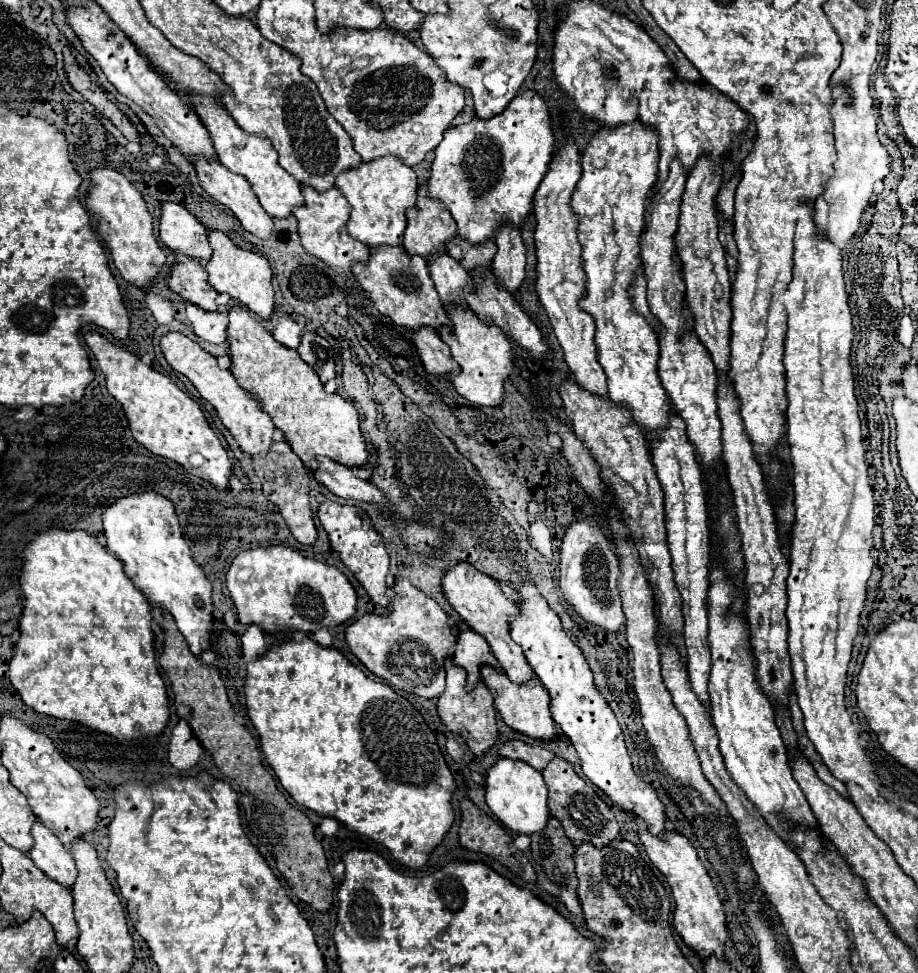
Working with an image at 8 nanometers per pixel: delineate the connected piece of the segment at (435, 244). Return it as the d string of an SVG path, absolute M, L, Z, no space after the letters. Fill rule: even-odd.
M420 184L416 206L406 210L408 226L404 230L404 248L410 256L418 254L428 258L436 250L446 248L446 240L452 240L456 234L456 222L440 204L428 196L428 184Z

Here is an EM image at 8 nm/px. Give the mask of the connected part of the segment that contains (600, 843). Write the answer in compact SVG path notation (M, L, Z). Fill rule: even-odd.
M554 758L548 768L542 772L544 782L548 786L548 806L550 814L560 820L564 834L578 846L582 842L592 844L594 848L604 848L618 836L618 824L612 814L612 810L606 806L606 802L596 794L592 786L588 786L574 770L572 766L562 760Z

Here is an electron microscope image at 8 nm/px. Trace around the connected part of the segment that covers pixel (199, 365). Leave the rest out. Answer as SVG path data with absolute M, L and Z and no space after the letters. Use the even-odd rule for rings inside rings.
M178 332L162 336L162 352L164 352L166 362L172 366L172 370L184 374L194 384L194 388L200 392L200 396L214 406L222 424L230 430L230 434L236 438L236 442L240 444L240 448L246 454L254 456L254 454L264 454L270 450L270 446L274 442L272 440L274 424L268 418L268 414L260 408L260 404L248 392L244 392L240 388L240 384L236 382L232 372L222 370L218 366L218 360L212 354L204 352L196 342L192 342L190 338L186 338L184 334L178 334Z

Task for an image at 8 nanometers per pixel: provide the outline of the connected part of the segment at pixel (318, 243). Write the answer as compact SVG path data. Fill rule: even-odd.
M300 184L304 204L294 208L292 214L298 220L298 232L302 238L302 244L308 254L318 256L324 260L330 268L336 268L336 272L346 274L350 272L350 266L354 262L366 262L368 260L368 246L360 244L360 240L354 240L346 232L346 222L348 222L348 202L344 200L342 192L338 188L330 188L326 192L316 192L308 184Z

